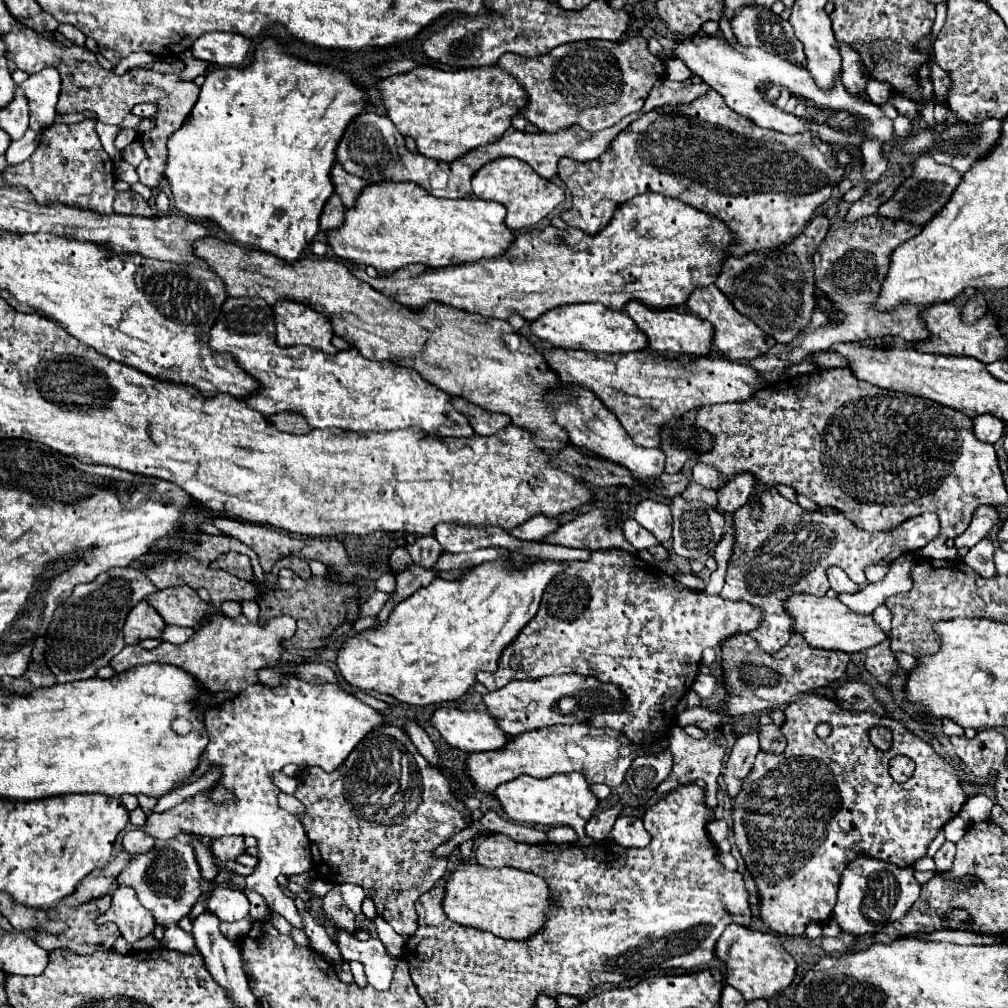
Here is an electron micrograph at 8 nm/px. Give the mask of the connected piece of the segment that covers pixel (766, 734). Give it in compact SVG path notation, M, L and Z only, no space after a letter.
M761 725L759 743L761 743L761 751L771 753L771 755L783 753L785 745L787 745L787 741L781 733L781 727L777 727L777 725Z

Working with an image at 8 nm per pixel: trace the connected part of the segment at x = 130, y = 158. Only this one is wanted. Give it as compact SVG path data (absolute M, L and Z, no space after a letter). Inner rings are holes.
M133 141L131 145L127 145L125 149L123 149L123 159L127 161L127 163L131 163L133 167L137 167L143 159L145 159L145 151L143 151L143 145L139 143L139 141Z

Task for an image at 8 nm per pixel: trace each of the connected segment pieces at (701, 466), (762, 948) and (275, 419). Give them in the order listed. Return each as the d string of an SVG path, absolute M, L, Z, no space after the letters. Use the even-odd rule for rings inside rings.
M697 463L693 467L693 479L706 489L719 489L725 485L725 477L719 475L719 471L707 463Z
M731 923L719 937L715 950L716 956L727 963L727 985L741 991L745 1001L753 999L771 999L773 995L787 989L795 979L797 963L779 943L779 937L773 933L759 933L745 929L743 925Z
M283 411L283 413L275 413L269 417L269 421L279 427L285 433L293 433L293 435L307 435L313 431L313 427L307 423L307 419L299 413L293 411Z

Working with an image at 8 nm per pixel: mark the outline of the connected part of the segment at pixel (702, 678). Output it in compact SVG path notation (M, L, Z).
M699 673L691 689L693 689L701 699L709 699L709 697L715 693L715 689L717 689L717 681L715 681L715 677L711 677L711 675Z

